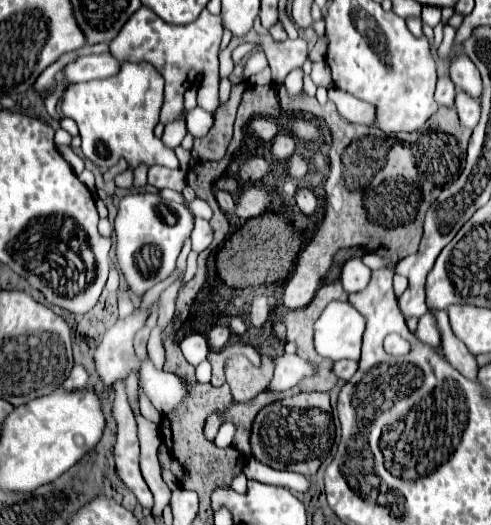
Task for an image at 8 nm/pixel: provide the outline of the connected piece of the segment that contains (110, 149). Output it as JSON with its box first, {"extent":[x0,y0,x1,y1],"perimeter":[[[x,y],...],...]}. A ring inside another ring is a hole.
{"extent":[62,62,180,170],"perimeter":[[[124,62],[116,76],[66,88],[62,96],[62,114],[78,124],[84,156],[100,168],[112,168],[120,160],[126,160],[130,170],[136,170],[140,164],[146,164],[148,168],[154,164],[180,168],[174,150],[154,136],[164,98],[162,88],[164,80],[148,62]]]}

